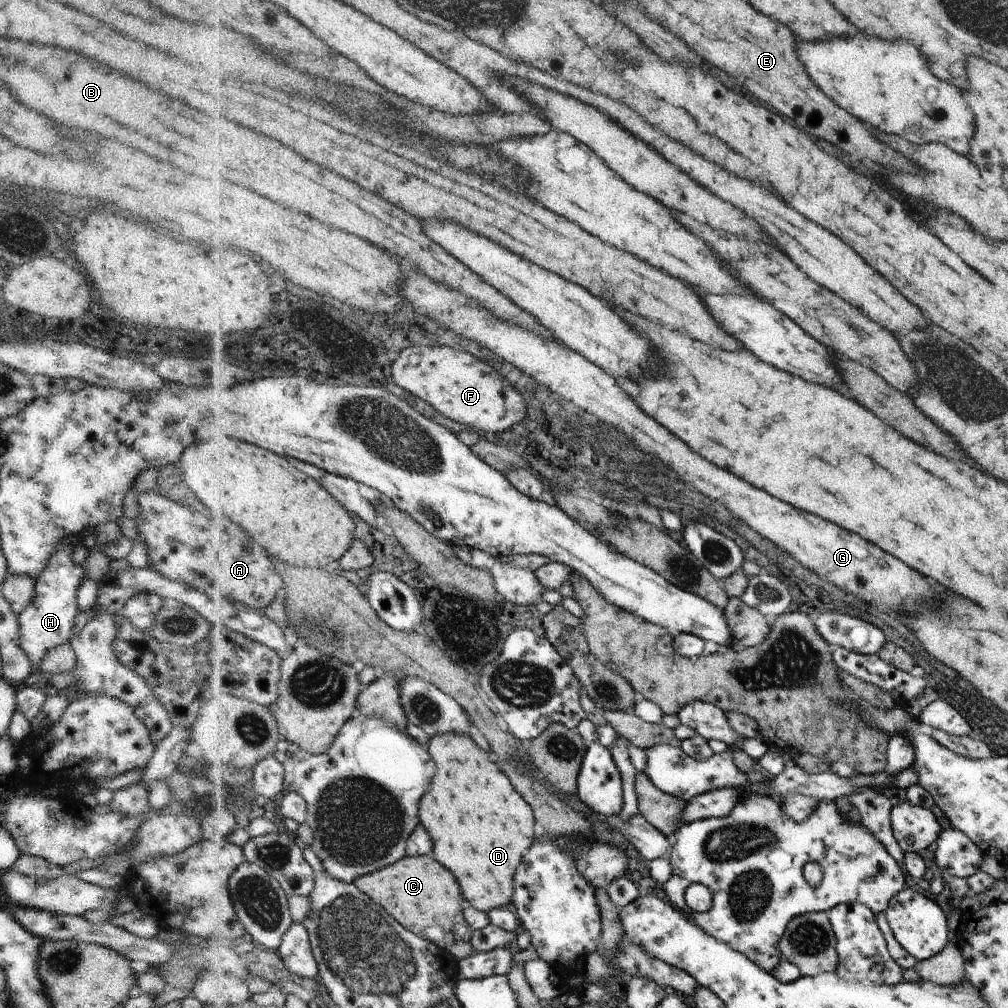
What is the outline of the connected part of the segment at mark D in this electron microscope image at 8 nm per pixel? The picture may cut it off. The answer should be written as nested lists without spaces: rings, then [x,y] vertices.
[[[440,733],[432,738],[429,748],[439,767],[436,784],[430,796],[422,800],[420,816],[422,824],[430,830],[436,842],[436,858],[446,864],[460,880],[462,896],[476,910],[488,913],[498,906],[506,907],[514,901],[513,884],[517,868],[524,859],[525,852],[534,844],[534,814],[532,807],[516,792],[512,782],[501,768],[492,762],[490,752],[468,736],[455,733]]]

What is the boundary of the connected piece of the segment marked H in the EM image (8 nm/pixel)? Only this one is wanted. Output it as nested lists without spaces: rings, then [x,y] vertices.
[[[62,540],[56,546],[56,552],[48,560],[48,566],[35,580],[36,594],[34,594],[30,606],[18,617],[20,646],[32,662],[31,673],[39,671],[46,652],[71,639],[72,628],[76,626],[76,618],[80,612],[76,594],[78,594],[80,584],[87,578],[84,565],[75,564],[72,560],[72,553],[77,544],[77,541]]]

